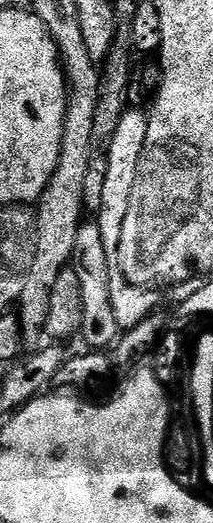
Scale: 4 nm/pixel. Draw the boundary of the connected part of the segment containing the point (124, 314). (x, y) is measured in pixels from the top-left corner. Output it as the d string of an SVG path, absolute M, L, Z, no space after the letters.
M130 107L118 122L118 131L114 131L114 143L110 143L108 166L106 167L106 183L102 186L102 207L95 214L94 224L102 231L102 248L106 251L106 263L110 269L110 303L114 307L114 319L118 319L121 330L127 331L138 327L148 316L155 314L160 297L155 288L132 285L120 266L118 247L122 239L122 223L126 219L126 211L130 207L130 191L134 179L138 175L138 163L142 155L142 147L146 143L147 112L142 108Z

